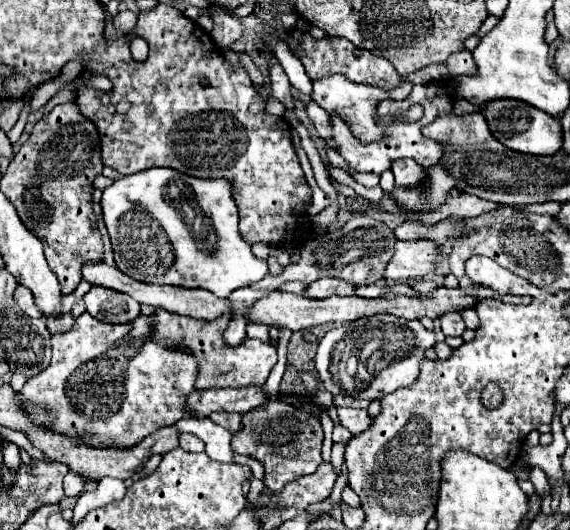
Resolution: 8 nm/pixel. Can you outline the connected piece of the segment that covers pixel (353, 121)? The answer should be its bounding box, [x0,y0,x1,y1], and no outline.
[311,74,389,144]

